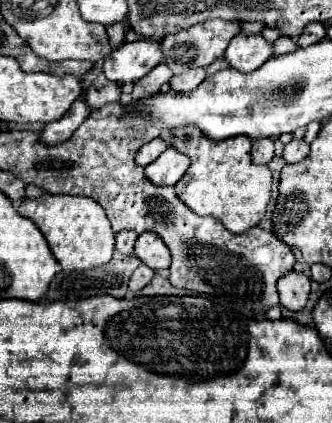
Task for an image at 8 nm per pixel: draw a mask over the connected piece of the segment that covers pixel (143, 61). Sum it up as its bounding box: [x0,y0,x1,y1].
[105,39,163,83]

